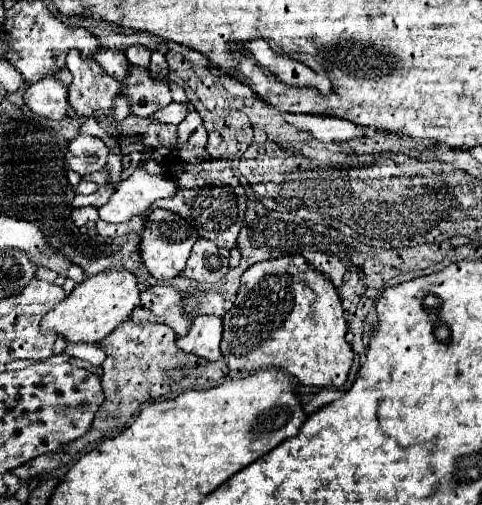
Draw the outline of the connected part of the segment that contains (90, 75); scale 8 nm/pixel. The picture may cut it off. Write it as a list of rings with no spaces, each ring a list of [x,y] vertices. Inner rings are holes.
[[[77,49],[67,53],[67,69],[73,75],[68,88],[68,102],[79,117],[105,119],[115,106],[114,99],[120,91],[116,79],[104,74],[97,78],[93,59],[81,57]]]

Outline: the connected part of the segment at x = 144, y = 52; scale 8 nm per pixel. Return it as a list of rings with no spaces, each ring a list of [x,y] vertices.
[[[131,45],[125,49],[125,57],[129,59],[131,65],[139,65],[139,67],[147,67],[149,65],[149,55],[151,51],[143,45]]]

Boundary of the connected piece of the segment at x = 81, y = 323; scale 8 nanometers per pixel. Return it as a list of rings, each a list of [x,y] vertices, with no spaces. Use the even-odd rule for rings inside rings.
[[[127,269],[103,271],[75,285],[75,289],[45,315],[41,325],[45,325],[47,331],[55,329],[71,343],[99,343],[123,319],[127,319],[137,305],[139,305],[139,289],[135,275]]]

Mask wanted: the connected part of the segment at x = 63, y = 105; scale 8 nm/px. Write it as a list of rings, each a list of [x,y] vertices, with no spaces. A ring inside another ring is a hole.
[[[47,75],[37,83],[31,83],[25,89],[23,99],[33,113],[47,119],[63,119],[69,109],[67,87],[53,75]]]

